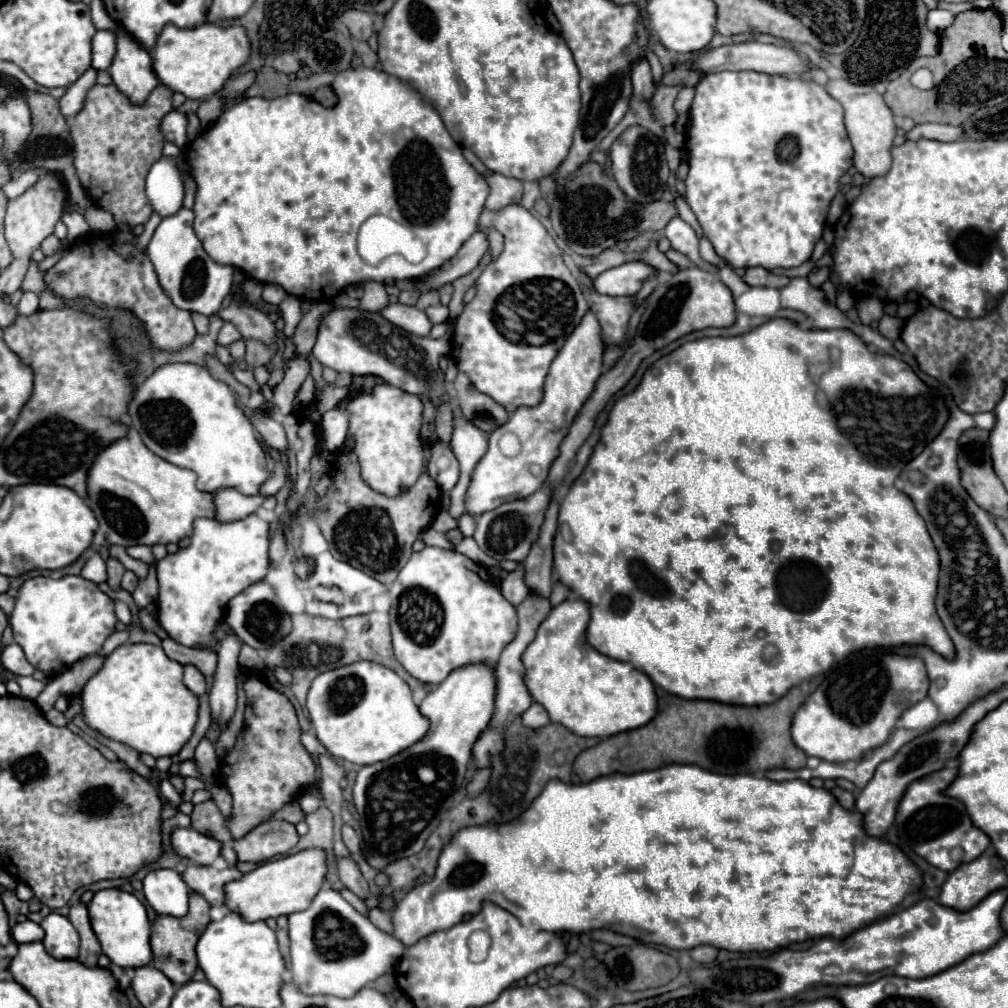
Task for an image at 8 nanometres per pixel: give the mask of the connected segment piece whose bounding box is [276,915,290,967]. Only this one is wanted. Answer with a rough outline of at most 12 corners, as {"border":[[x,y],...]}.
{"border":[[278,917],[278,945],[280,953],[290,967],[288,955],[288,925],[286,917]]}

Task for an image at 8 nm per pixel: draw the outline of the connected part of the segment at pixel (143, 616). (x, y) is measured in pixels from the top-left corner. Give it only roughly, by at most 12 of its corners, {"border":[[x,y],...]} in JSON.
{"border":[[146,607],[138,611],[140,627],[156,633],[160,639],[169,637]]}

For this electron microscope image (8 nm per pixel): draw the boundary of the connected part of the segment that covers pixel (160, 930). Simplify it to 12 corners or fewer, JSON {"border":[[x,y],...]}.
{"border":[[190,895],[184,917],[158,915],[154,967],[172,983],[198,969],[194,945],[206,925],[208,901]]}

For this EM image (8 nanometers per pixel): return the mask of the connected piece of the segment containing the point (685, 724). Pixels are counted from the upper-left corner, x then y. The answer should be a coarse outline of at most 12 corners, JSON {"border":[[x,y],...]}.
{"border":[[660,699],[644,727],[582,751],[588,783],[694,763],[712,773],[802,769],[804,703]]}

